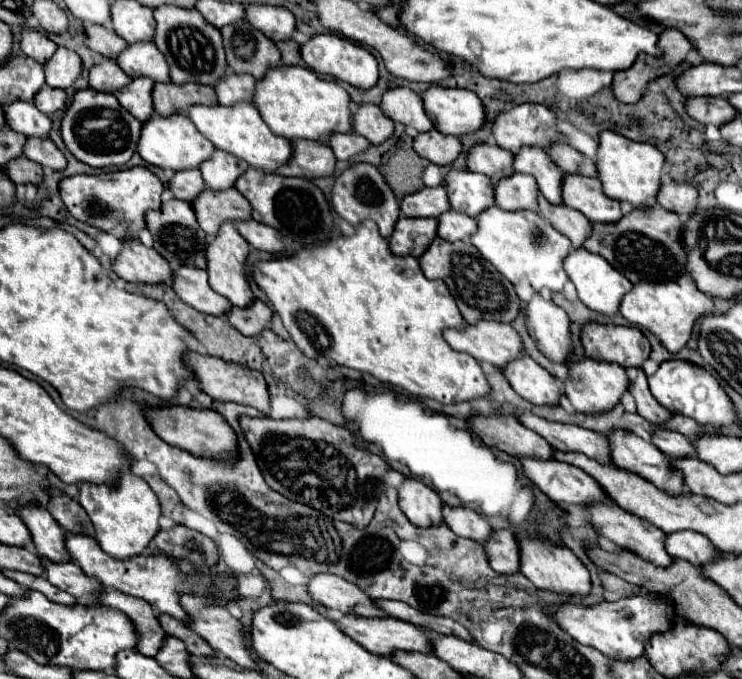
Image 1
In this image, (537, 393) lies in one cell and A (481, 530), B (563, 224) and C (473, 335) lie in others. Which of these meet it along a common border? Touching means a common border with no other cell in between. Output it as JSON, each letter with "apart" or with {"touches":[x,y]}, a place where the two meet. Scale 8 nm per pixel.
{"A":"apart","B":"apart","C":{"touches":[513,361]}}

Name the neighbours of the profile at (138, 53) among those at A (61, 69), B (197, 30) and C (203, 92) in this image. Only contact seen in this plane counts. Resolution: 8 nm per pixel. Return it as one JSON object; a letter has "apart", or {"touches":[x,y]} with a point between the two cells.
{"A":"apart","B":{"touches":[165,58]},"C":{"touches":[163,82]}}

